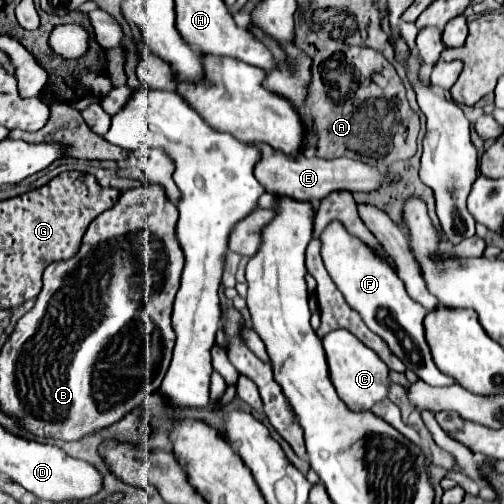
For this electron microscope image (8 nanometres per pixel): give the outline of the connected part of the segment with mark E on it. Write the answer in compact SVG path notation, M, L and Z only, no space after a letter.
M252 144L260 150L260 160L254 166L256 180L266 188L266 192L276 192L282 196L290 196L294 200L308 200L312 204L318 204L324 196L328 196L334 190L350 190L350 192L372 192L378 190L384 184L384 174L376 166L368 166L358 160L350 158L334 158L334 160L322 160L322 158L308 158L302 154L284 154L268 144Z

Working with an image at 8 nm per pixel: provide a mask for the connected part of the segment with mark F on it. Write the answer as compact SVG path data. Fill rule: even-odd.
M338 220L330 222L318 236L318 240L322 242L320 252L330 278L334 280L350 308L362 316L366 326L374 334L378 334L390 346L390 350L406 364L406 368L416 372L416 376L426 384L430 386L454 384L456 380L450 380L450 376L438 372L436 364L432 362L430 348L424 340L422 324L428 312L422 308L422 304L408 296L404 282L398 278L398 274L382 258L378 258L360 238L348 234L344 224Z

